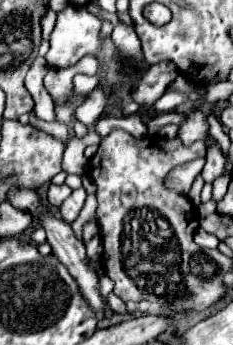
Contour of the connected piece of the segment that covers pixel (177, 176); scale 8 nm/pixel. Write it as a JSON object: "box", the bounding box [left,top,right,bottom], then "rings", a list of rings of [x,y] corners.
{"box":[166,160,204,194],"rings":[[[192,160],[188,164],[182,164],[178,166],[176,172],[170,174],[170,178],[166,178],[166,184],[180,194],[188,194],[194,178],[202,172],[202,166],[204,166],[204,160]]]}

